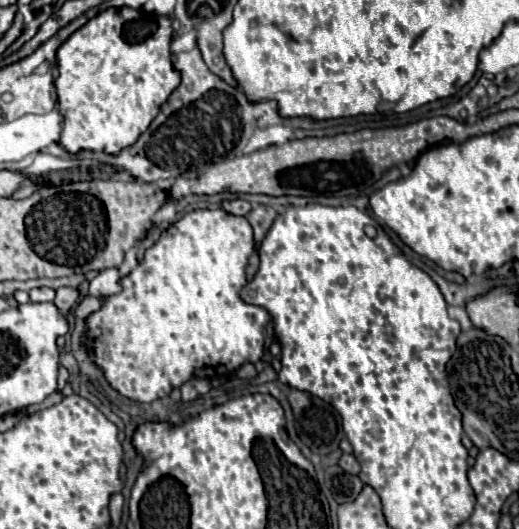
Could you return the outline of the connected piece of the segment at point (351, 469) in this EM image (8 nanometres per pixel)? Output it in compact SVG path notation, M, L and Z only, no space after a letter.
M342 455L340 457L340 463L338 463L344 471L348 471L348 473L360 473L360 463L356 461L356 457L354 455Z

